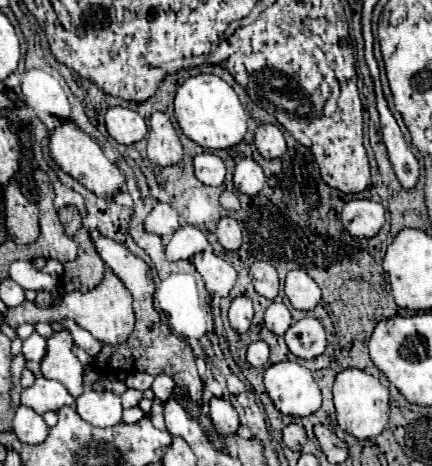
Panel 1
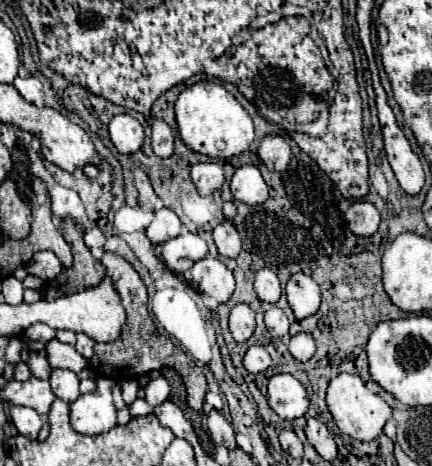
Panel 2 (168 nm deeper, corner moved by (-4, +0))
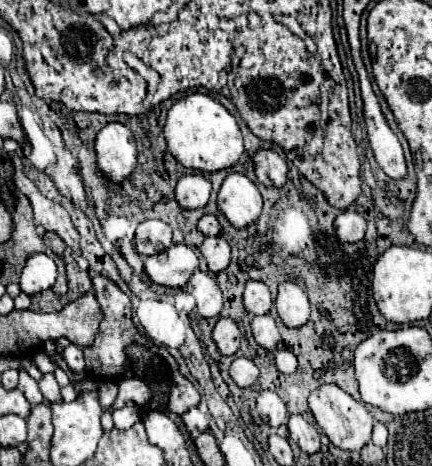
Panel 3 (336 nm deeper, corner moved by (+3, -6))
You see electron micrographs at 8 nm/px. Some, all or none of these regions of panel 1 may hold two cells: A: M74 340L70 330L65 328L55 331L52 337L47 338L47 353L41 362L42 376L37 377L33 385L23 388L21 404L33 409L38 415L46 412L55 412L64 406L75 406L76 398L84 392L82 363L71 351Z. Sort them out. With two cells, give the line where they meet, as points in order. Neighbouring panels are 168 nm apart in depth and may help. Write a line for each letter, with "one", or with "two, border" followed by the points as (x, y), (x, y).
A: two, border (42, 376), (57, 380), (75, 399)

